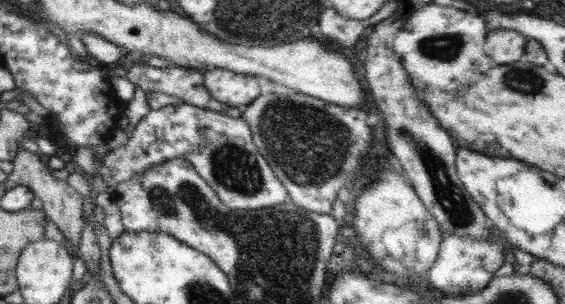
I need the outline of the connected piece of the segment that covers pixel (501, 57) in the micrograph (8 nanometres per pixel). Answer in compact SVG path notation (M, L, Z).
M495 30L487 33L486 40L485 54L499 65L522 60L528 39L515 30Z

